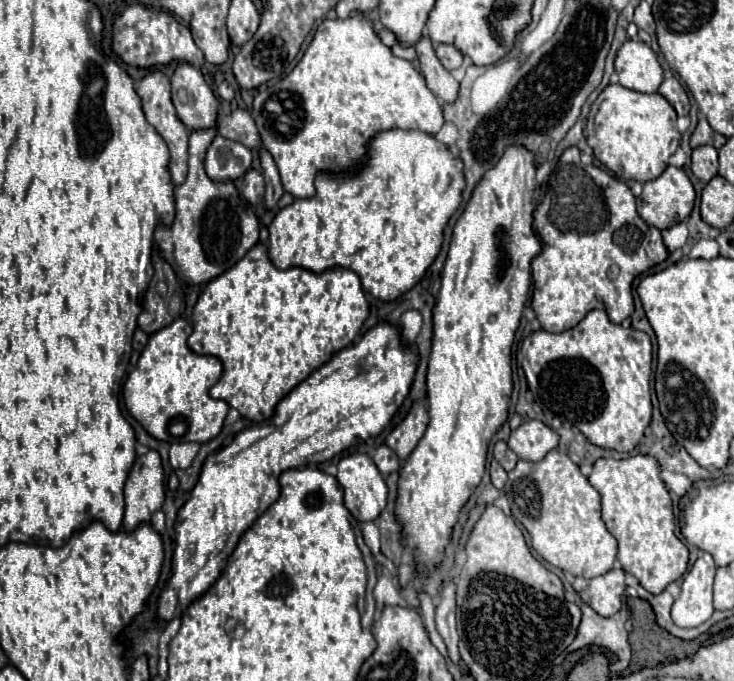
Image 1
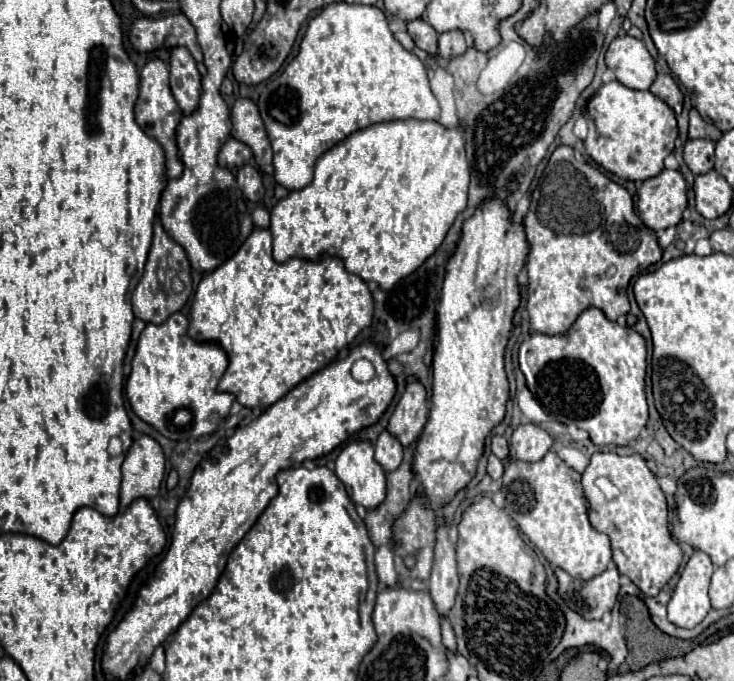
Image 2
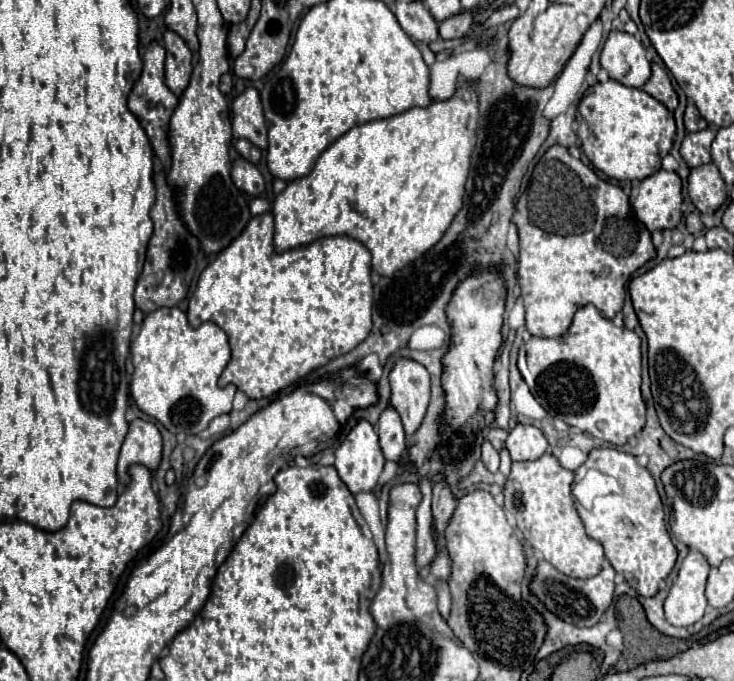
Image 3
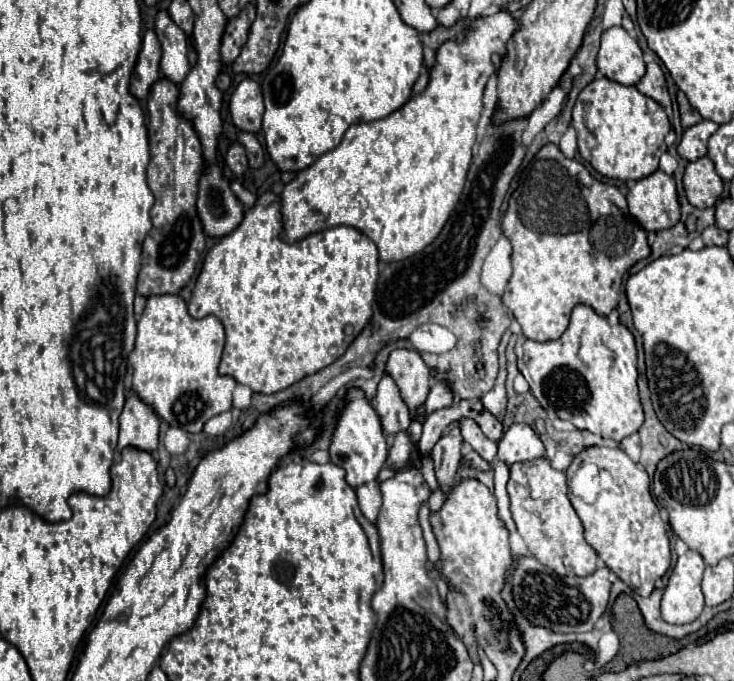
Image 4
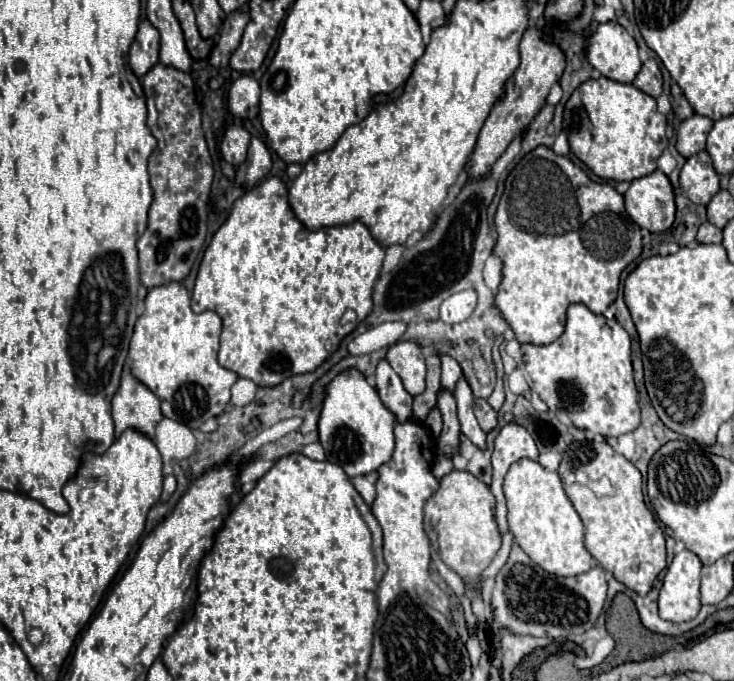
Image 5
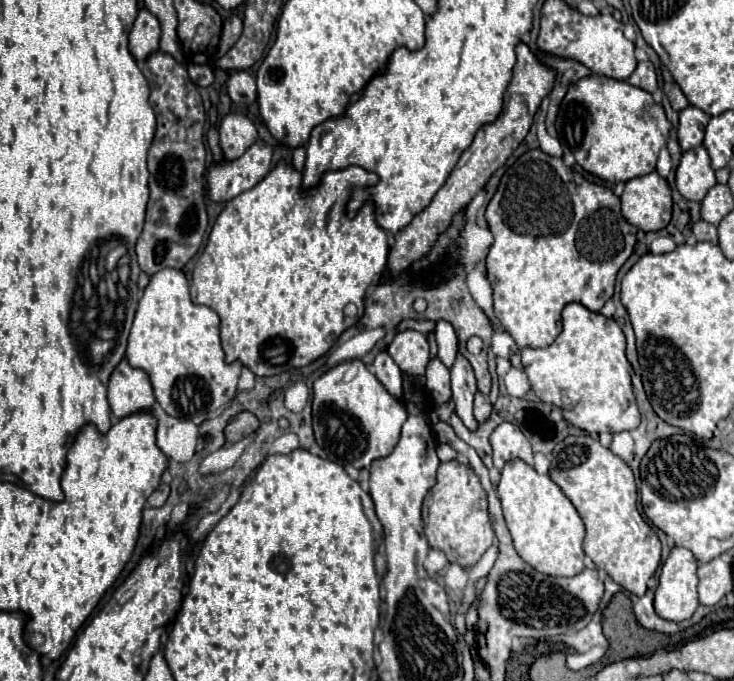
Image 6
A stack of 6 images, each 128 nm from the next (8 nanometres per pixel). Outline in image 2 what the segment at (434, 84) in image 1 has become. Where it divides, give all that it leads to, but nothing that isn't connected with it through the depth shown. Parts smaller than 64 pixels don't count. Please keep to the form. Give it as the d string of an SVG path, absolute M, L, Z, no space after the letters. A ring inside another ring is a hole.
M414 20L408 24L408 34L412 36L412 40L416 42L418 48L422 48L424 52L428 52L430 56L438 54L436 42L438 42L438 34L434 32L434 28L424 22L424 20Z

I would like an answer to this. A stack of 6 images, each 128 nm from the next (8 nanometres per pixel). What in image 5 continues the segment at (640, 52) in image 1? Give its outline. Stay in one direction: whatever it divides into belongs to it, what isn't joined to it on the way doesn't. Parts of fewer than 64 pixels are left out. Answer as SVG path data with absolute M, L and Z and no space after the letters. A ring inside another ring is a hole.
M618 22L600 24L588 44L588 62L610 80L632 82L642 68L636 40Z

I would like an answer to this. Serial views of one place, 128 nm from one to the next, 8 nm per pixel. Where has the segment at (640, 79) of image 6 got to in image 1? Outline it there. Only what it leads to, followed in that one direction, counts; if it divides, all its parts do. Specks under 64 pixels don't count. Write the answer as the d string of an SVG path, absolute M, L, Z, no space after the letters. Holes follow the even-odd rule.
M666 78L658 92L674 106L674 110L678 112L678 116L688 116L690 114L690 100L686 90L680 86L680 82L676 78Z

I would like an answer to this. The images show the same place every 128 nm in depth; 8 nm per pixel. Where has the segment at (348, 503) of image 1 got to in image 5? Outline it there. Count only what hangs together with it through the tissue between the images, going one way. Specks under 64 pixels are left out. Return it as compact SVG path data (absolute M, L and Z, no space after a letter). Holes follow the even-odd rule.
M358 370L342 372L328 384L318 422L320 444L326 450L326 460L340 464L350 478L366 476L390 460L394 452L394 426L394 414L384 408L378 392Z

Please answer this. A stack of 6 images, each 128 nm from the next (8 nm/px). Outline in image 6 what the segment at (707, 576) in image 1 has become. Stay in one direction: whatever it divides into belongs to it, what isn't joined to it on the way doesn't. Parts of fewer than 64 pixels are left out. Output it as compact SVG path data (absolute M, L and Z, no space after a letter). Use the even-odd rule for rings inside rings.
M674 548L660 572L660 584L654 596L656 614L664 620L688 620L698 608L698 562L686 548Z

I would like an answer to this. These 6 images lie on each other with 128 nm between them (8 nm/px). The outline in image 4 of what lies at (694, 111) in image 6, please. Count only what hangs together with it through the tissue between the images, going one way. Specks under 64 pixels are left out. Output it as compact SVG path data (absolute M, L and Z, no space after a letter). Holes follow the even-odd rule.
M702 120L700 124L690 126L690 128L684 132L684 136L682 136L680 144L678 144L678 154L680 154L684 160L688 160L688 162L706 156L708 140L710 140L710 136L716 132L716 128L718 128L718 124L714 124L714 122L710 122L710 120Z

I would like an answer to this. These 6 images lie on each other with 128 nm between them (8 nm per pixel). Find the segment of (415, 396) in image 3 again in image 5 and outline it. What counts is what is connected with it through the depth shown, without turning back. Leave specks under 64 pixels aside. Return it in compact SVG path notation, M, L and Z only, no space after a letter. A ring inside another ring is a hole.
M400 340L388 348L386 360L394 368L394 372L400 376L408 394L418 396L424 392L426 366L424 366L424 354L420 346L416 346L414 342Z

